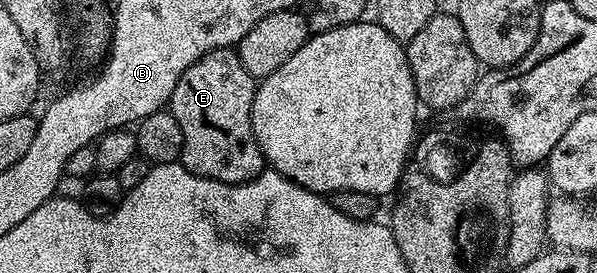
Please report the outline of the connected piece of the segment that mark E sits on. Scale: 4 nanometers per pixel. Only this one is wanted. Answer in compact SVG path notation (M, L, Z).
M235 48L210 51L188 68L182 79L178 79L170 102L170 111L174 119L178 119L178 127L182 127L184 150L180 153L181 165L186 166L194 175L235 185L253 181L264 172L266 162L252 126L252 104L257 84L257 78L251 77L246 67L242 67L239 52Z

